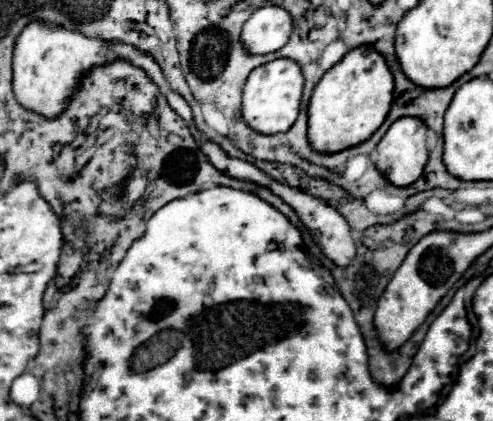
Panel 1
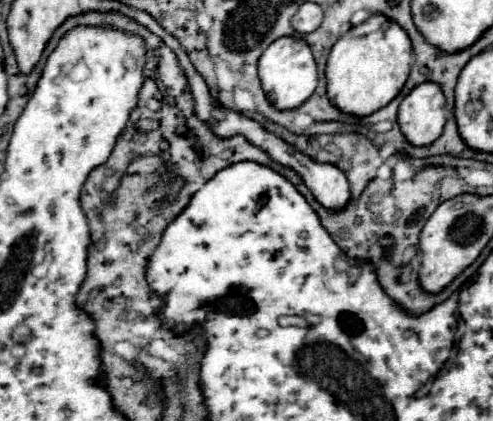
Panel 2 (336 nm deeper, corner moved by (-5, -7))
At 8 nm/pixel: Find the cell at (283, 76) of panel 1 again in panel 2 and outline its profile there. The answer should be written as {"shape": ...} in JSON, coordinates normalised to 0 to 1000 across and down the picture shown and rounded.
{"shape":[[[568,88],[556,102],[548,102],[544,116],[527,135],[523,178],[531,192],[531,211],[544,226],[548,245],[572,264],[609,254],[637,221],[645,202],[641,145],[633,135],[625,102],[609,88]]]}

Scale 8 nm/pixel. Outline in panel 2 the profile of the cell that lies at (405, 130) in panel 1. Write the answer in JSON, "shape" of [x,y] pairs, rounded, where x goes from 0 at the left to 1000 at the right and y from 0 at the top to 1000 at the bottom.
{"shape":[[[852,197],[832,216],[807,259],[807,292],[836,344],[880,340],[901,306],[905,230],[888,197]]]}

